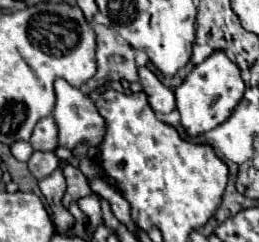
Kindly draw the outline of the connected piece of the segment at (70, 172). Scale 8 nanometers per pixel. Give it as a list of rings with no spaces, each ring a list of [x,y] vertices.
[[[65,166],[63,174],[65,174],[65,180],[67,180],[67,192],[63,196],[63,206],[69,208],[71,202],[77,202],[79,198],[89,196],[91,194],[91,186],[89,186],[87,176],[79,168]]]

